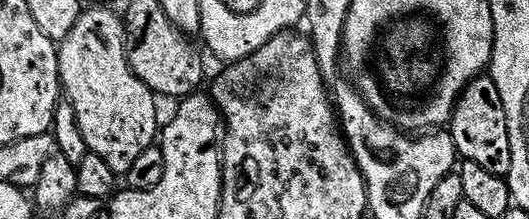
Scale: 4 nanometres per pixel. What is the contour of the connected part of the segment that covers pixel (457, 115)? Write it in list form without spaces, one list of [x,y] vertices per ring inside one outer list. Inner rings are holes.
[[[482,75],[470,82],[455,105],[449,122],[453,140],[460,154],[479,166],[486,175],[508,177],[512,166],[511,140],[504,112],[500,109],[495,80]]]

